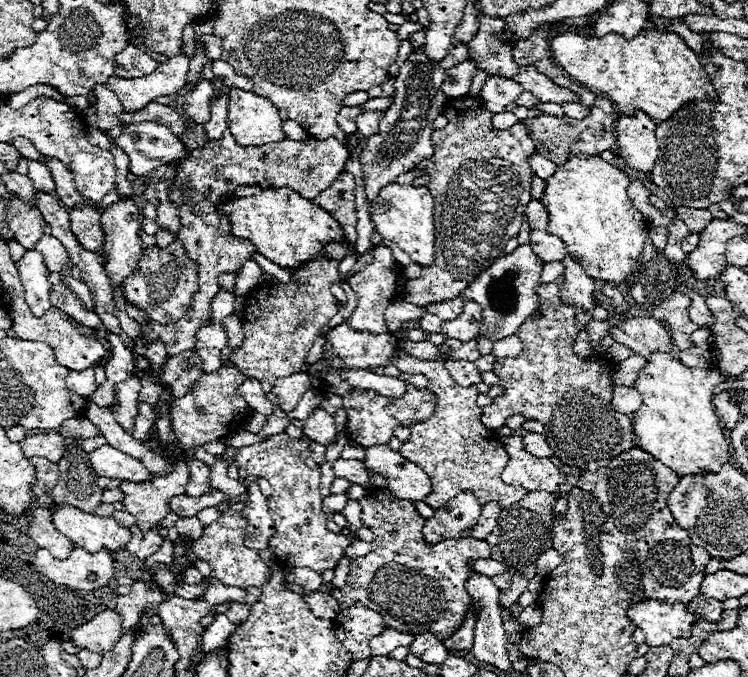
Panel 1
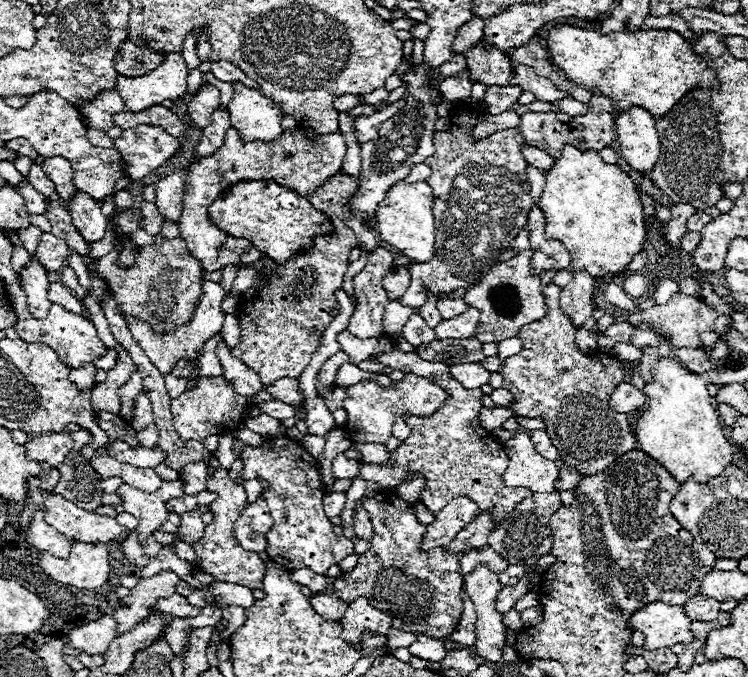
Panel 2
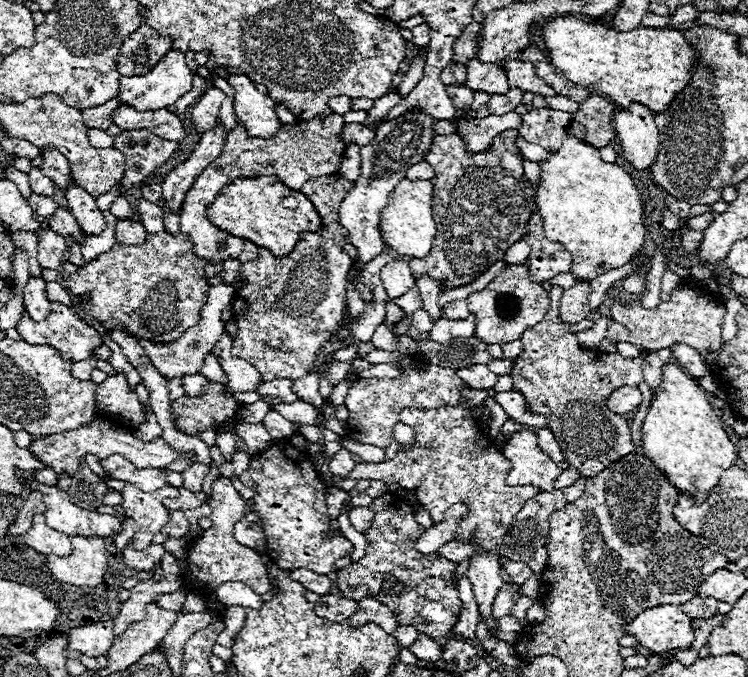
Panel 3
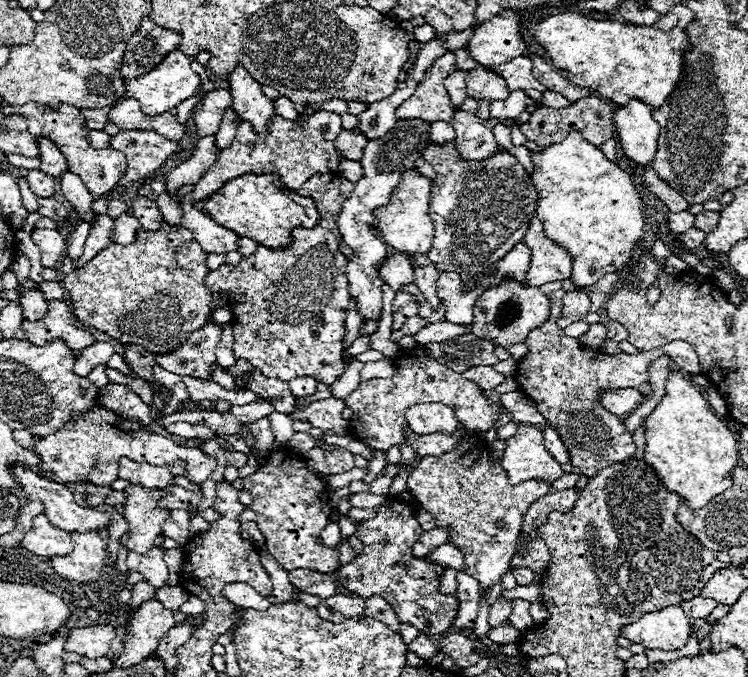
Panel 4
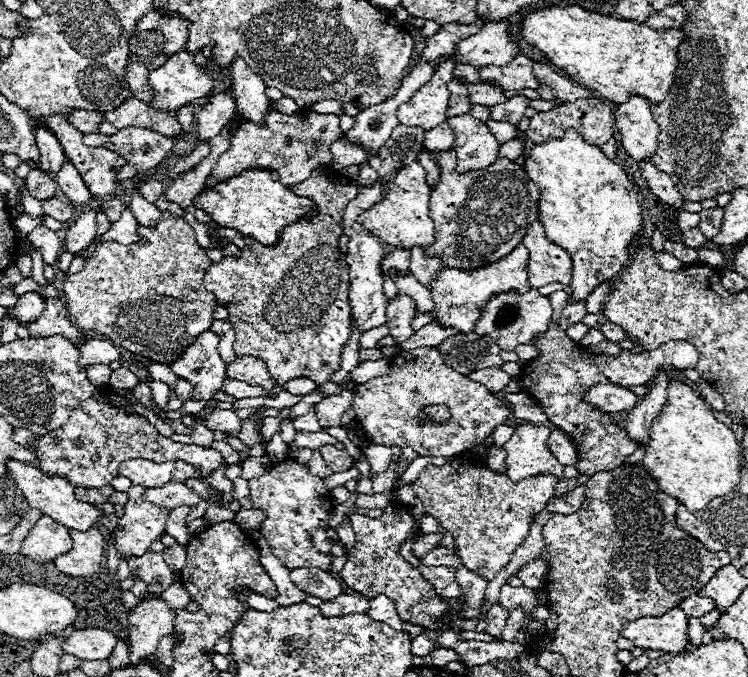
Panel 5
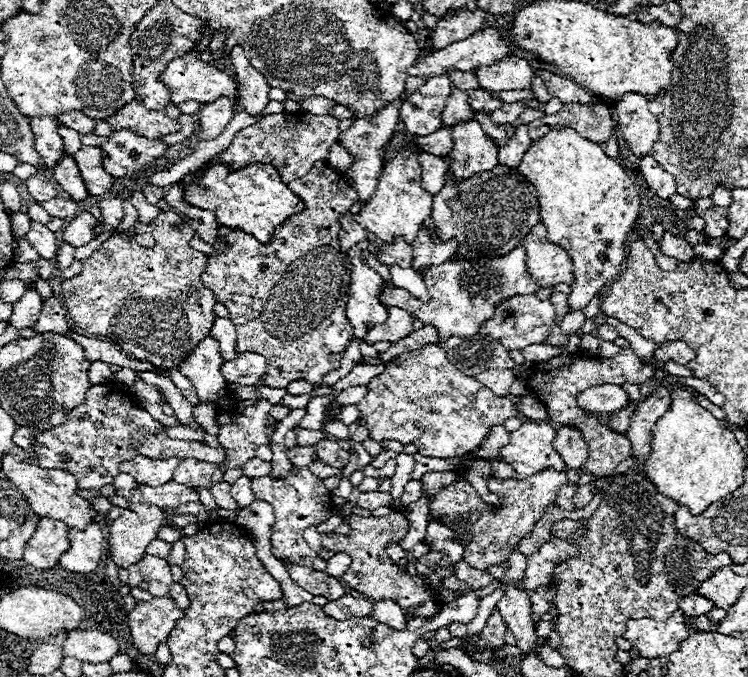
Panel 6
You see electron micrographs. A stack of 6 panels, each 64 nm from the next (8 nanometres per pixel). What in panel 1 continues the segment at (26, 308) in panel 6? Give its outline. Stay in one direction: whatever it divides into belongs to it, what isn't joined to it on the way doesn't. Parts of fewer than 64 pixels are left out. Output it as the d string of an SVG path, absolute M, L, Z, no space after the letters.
M26 250L24 256L16 262L16 268L20 272L24 290L26 290L26 302L36 318L44 316L46 310L52 308L50 304L50 290L52 284L48 282L48 268L42 260L42 254L38 250Z

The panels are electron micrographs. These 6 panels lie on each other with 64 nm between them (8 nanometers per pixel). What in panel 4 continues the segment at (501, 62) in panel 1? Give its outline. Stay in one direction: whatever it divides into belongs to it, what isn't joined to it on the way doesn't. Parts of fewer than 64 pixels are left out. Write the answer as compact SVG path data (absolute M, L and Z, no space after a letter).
M476 64L474 70L466 72L466 88L472 98L488 98L488 100L506 100L508 88L504 84L502 76L496 76L496 72L484 68L482 64Z

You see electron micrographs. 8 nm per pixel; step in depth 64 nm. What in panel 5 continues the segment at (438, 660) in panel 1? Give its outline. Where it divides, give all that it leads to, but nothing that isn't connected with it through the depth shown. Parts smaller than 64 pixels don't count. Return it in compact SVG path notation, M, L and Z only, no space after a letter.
M420 634L420 636L416 636L416 638L412 640L412 648L410 648L410 650L412 650L414 656L422 656L422 658L424 658L424 656L428 656L434 648L436 648L436 646L432 644L432 640L430 640L428 636Z

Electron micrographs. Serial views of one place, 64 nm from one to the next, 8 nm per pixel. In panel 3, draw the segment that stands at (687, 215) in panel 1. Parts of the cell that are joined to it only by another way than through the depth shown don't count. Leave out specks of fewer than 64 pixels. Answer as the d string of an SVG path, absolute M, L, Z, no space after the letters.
M700 214L700 216L694 216L688 220L688 228L690 230L704 230L708 228L708 224L714 220L712 214Z

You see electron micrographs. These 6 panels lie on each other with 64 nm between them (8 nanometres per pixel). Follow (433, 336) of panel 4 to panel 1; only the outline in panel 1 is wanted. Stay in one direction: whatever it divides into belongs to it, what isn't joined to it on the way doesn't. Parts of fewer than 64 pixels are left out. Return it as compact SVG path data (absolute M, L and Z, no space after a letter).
M464 300L464 312L458 316L458 320L444 322L442 334L448 334L456 340L476 340L480 334L482 324L482 308L480 304L472 304L472 300Z

